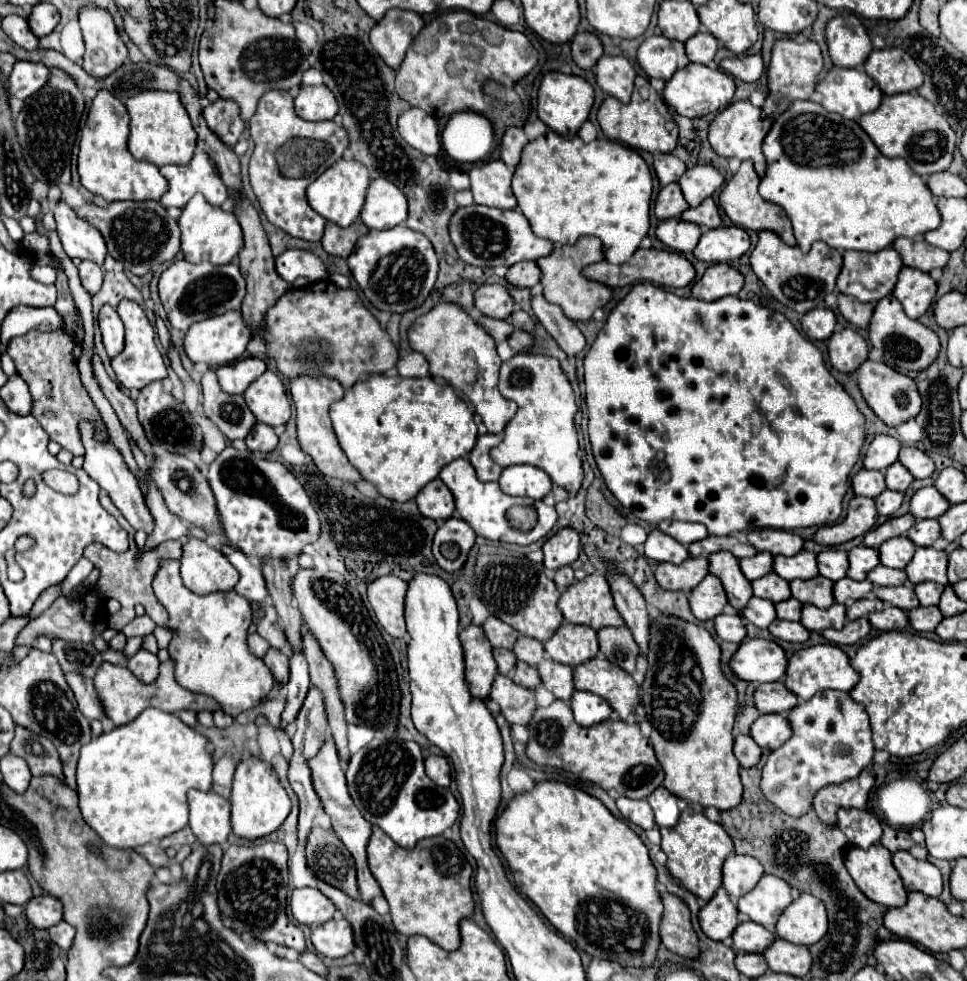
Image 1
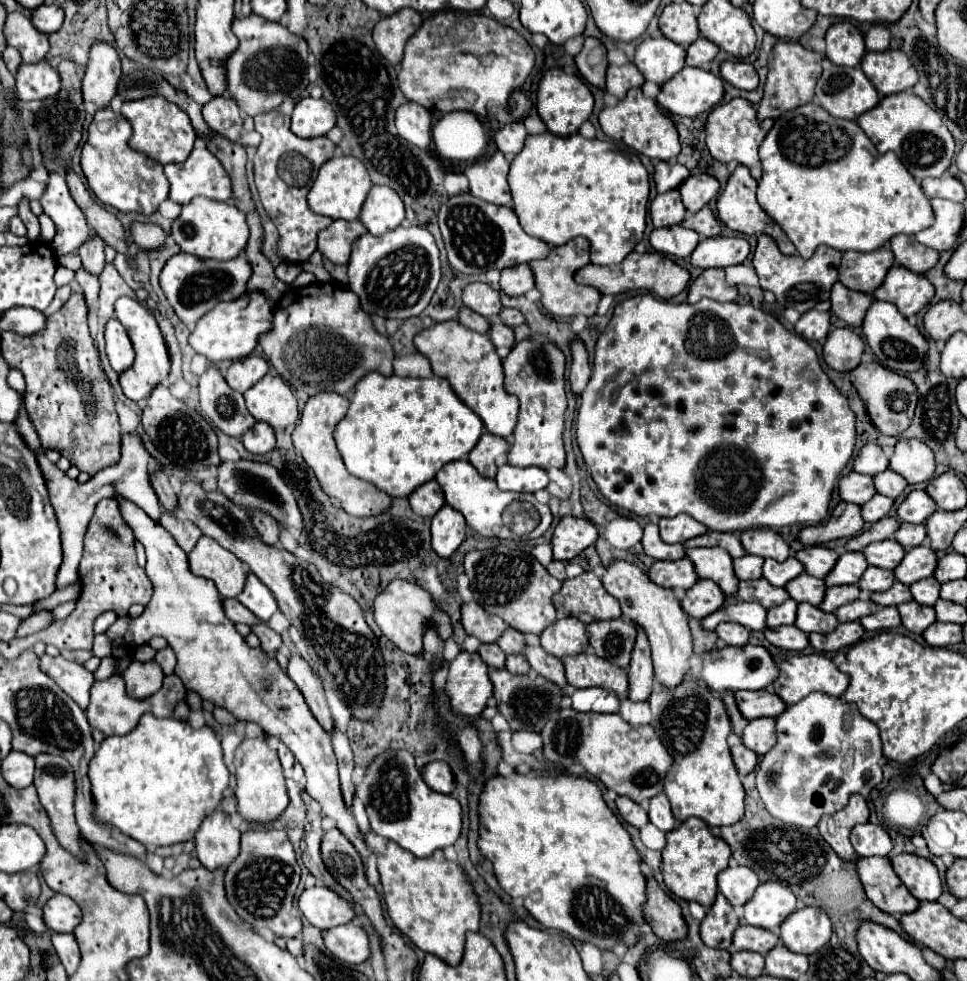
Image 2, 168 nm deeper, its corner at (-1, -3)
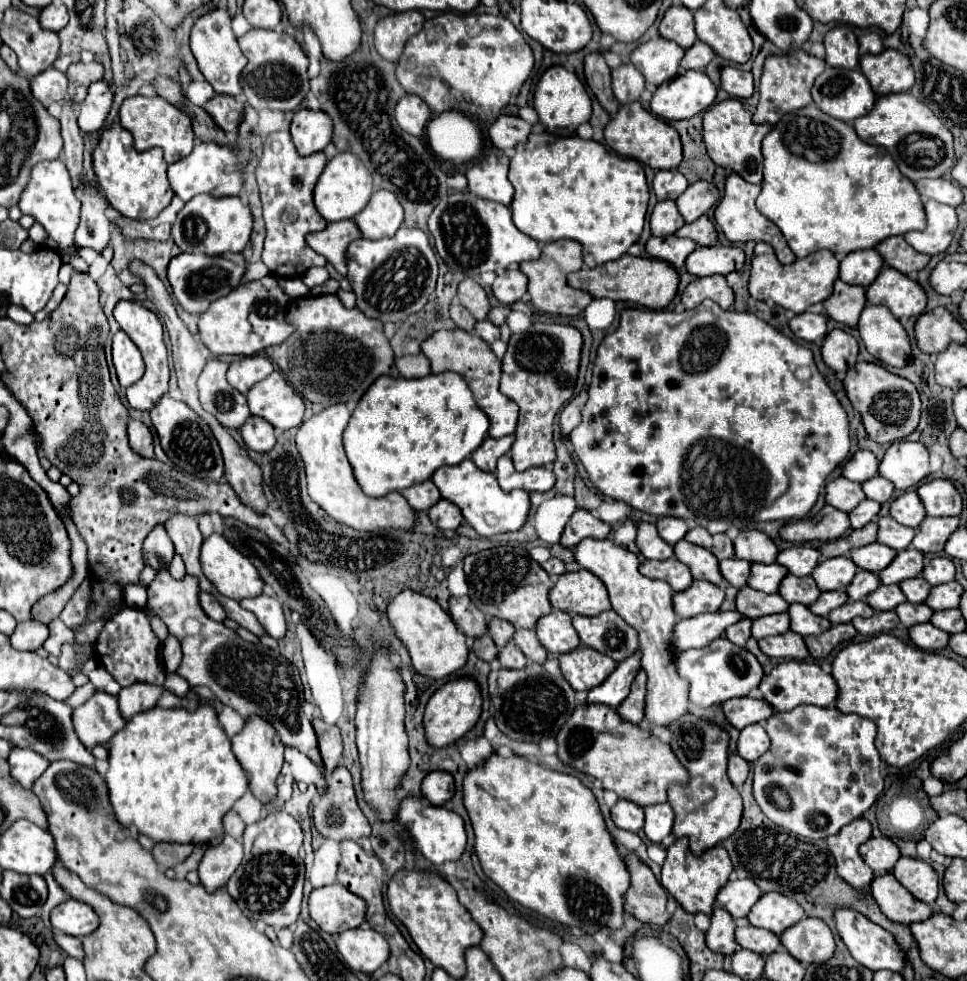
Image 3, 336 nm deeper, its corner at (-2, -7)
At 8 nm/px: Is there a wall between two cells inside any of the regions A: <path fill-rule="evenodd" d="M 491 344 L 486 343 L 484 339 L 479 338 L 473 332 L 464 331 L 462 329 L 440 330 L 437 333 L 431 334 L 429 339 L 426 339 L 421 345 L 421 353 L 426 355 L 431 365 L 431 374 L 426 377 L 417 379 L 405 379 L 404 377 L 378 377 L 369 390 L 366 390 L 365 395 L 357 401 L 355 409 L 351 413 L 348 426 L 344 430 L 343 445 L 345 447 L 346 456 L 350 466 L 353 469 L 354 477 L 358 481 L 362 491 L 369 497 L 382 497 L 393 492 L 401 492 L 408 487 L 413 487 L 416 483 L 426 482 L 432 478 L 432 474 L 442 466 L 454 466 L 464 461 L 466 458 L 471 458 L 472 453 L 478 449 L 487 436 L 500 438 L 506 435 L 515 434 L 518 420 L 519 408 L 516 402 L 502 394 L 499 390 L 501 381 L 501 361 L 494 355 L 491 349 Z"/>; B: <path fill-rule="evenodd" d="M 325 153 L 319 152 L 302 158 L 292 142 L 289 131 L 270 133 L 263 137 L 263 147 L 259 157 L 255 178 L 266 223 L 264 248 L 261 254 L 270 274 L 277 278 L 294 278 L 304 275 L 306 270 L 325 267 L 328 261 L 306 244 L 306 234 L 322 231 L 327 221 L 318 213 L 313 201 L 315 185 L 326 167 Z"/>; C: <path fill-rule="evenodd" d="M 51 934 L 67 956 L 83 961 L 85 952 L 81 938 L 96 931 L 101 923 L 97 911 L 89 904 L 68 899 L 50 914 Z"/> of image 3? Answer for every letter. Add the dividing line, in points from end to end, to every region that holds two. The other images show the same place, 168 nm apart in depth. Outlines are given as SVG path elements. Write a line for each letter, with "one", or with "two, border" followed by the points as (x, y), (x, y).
A: two, border (431, 373), (452, 370), (461, 376), (477, 406), (487, 416), (487, 435)
B: one
C: two, border (53, 930), (59, 929), (80, 938)

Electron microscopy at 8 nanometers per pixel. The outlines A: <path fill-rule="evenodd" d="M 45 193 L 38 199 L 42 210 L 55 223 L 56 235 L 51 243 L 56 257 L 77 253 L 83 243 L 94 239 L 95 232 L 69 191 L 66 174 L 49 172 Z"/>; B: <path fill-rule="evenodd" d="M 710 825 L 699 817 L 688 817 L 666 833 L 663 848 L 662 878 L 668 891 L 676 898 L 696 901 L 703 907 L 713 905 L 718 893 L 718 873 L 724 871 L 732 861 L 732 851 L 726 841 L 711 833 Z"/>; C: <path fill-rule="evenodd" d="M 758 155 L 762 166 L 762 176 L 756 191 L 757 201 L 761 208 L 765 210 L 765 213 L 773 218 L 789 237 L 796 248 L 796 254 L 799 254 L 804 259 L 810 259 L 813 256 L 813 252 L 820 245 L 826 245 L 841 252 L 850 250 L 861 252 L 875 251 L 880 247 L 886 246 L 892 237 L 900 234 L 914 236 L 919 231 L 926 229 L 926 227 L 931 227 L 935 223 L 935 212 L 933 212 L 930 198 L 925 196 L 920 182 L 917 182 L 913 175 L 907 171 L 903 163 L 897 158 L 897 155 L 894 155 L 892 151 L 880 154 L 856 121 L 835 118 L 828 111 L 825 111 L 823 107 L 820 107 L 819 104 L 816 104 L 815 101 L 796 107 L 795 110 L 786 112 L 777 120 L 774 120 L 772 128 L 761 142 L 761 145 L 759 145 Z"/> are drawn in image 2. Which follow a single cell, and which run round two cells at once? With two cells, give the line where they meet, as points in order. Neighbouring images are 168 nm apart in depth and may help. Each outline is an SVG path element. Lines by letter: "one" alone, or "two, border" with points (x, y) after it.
A: one
B: one
C: one

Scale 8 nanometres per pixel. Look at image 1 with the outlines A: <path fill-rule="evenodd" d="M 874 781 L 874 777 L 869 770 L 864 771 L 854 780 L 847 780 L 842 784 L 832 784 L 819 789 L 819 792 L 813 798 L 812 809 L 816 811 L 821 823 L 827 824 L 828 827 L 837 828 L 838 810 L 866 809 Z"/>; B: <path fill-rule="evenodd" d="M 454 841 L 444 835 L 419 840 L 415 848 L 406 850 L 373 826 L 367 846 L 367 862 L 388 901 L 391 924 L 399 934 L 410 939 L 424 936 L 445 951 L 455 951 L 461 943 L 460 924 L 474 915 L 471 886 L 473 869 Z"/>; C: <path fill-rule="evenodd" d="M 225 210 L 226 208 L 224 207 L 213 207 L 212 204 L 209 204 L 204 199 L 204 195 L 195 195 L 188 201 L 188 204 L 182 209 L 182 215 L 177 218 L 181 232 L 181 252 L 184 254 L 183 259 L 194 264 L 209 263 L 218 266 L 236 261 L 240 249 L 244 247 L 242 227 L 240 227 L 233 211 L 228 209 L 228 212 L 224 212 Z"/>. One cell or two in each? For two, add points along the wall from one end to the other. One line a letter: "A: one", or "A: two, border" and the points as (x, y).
A: one
B: one
C: one

